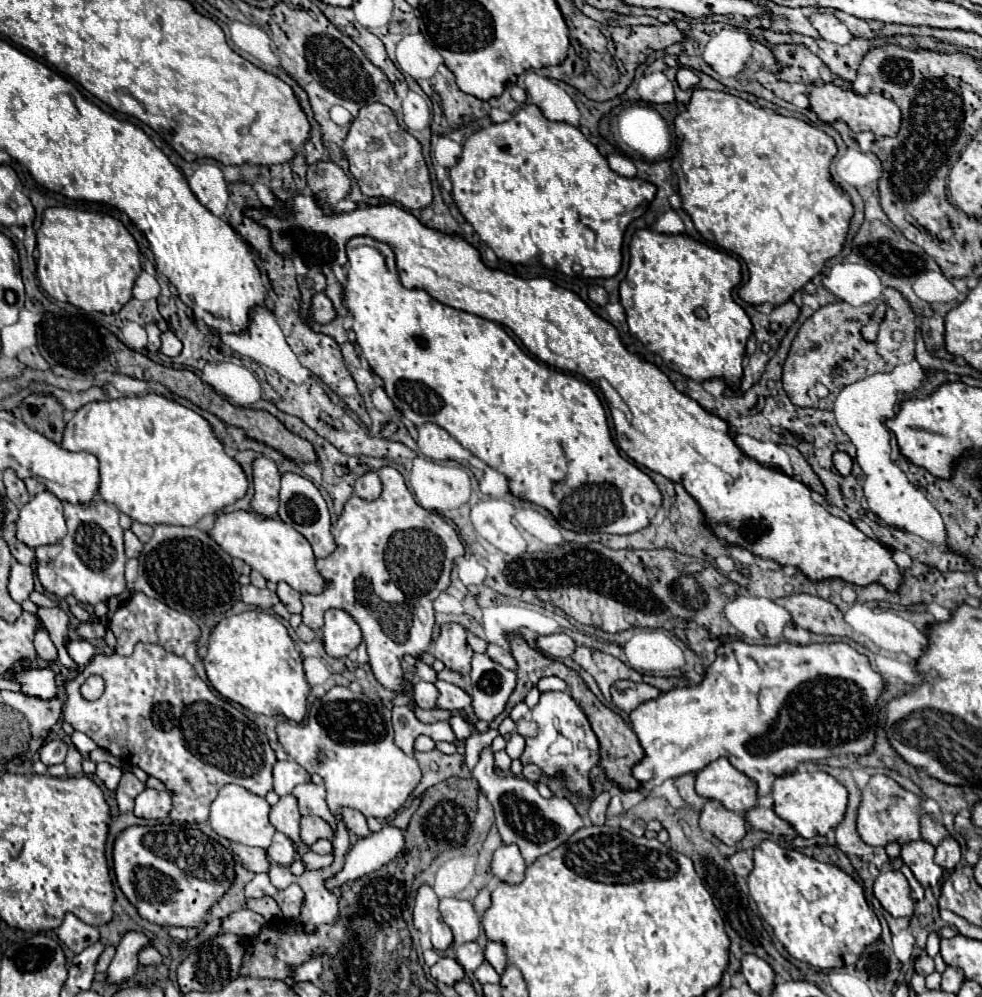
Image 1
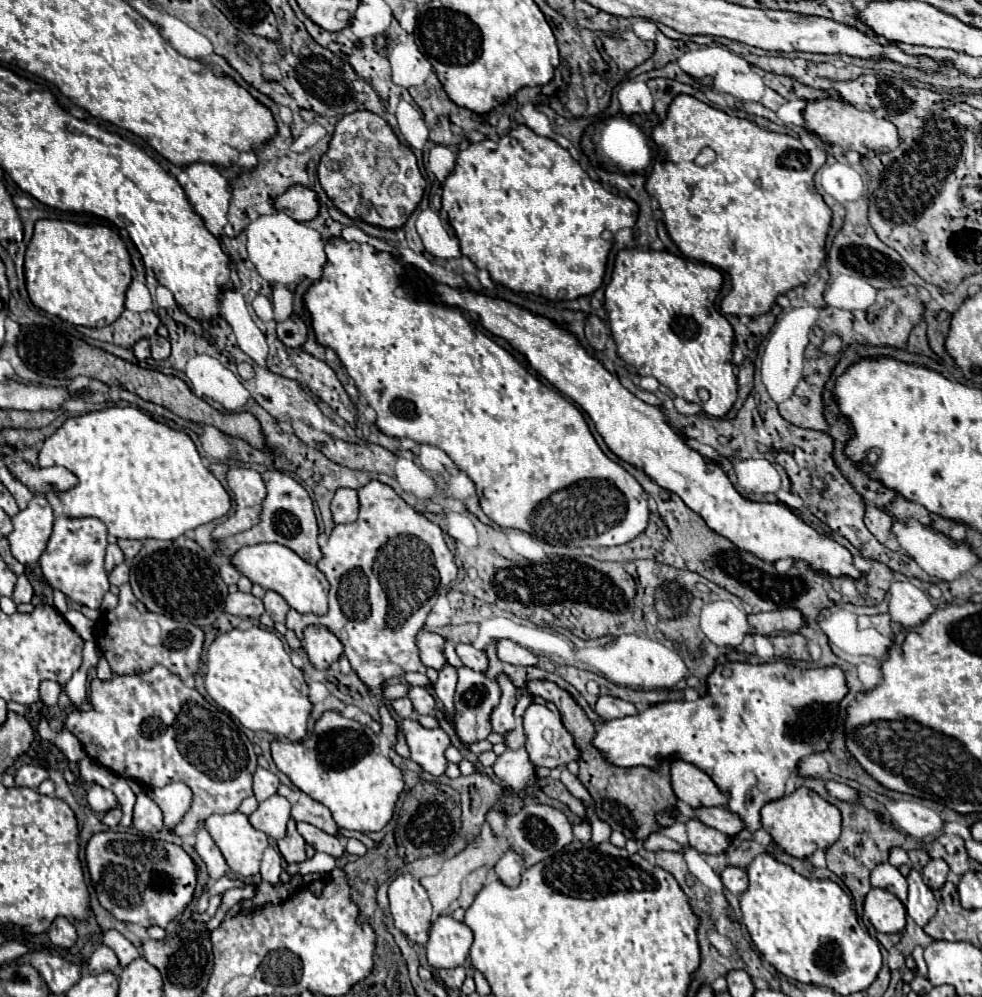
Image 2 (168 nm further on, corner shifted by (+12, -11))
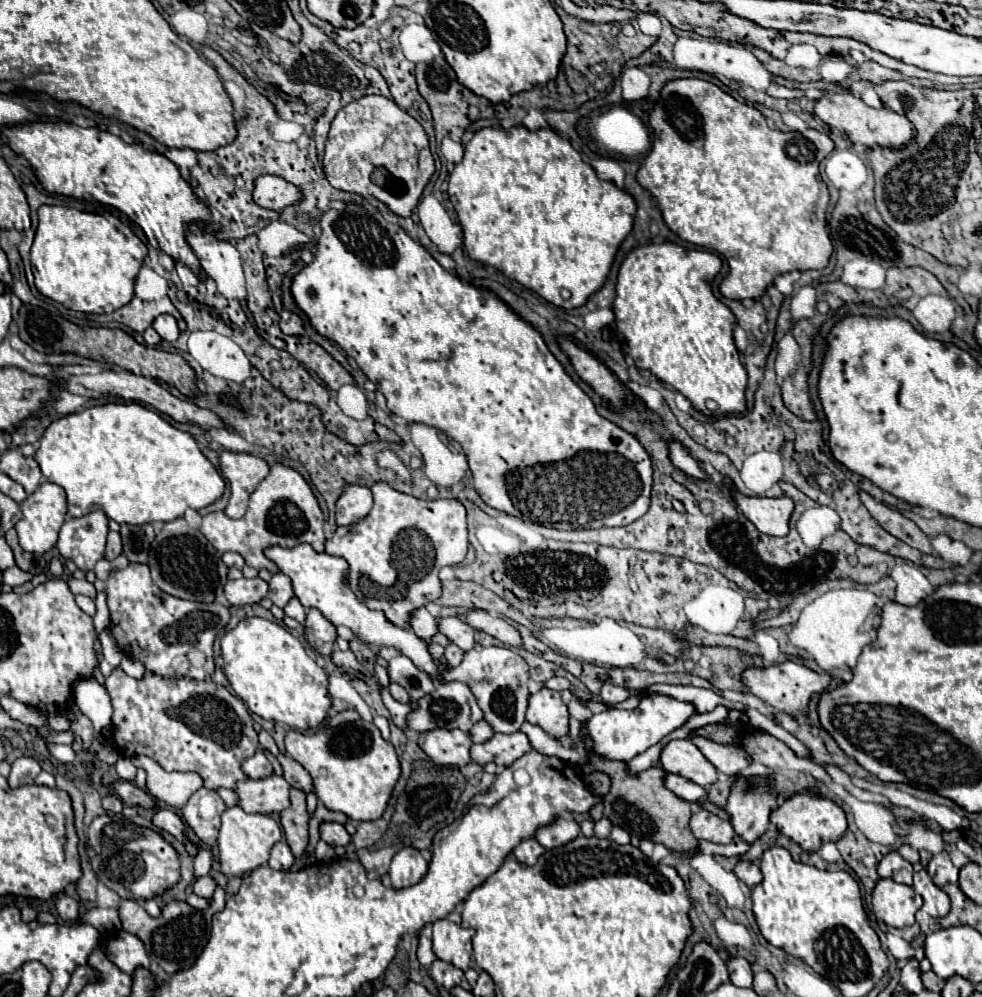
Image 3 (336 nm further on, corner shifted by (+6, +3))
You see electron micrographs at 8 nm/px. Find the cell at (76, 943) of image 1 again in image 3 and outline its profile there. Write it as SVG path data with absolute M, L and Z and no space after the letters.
M61 893L61 895L57 897L55 909L57 909L57 915L59 915L65 923L71 923L71 921L75 921L75 919L79 917L79 903L77 903L73 897L65 895L65 893Z

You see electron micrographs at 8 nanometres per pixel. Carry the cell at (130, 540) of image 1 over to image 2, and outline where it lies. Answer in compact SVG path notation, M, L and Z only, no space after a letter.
M109 545L107 547L107 555L105 555L105 569L111 573L113 567L119 565L119 563L123 563L123 561L125 561L125 555L119 549L119 545Z

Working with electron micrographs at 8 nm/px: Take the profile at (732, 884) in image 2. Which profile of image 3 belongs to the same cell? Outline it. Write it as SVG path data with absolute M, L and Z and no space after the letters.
M739 861L739 863L735 865L733 873L735 873L747 887L755 887L755 885L761 883L761 879L763 879L759 867L757 867L755 863L751 863L751 861Z

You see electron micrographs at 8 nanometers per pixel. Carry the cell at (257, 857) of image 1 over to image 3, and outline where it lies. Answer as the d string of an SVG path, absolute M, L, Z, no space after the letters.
M201 787L199 791L195 791L189 797L189 801L183 805L181 813L183 813L183 819L187 821L187 825L195 831L195 835L203 843L215 845L223 809L225 809L223 799L215 791Z

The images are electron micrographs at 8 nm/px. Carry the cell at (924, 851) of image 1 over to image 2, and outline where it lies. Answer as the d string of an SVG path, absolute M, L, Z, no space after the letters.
M911 869L907 875L909 883L909 899L907 899L907 913L913 917L913 921L921 927L929 923L937 909L937 901L933 897L933 891L923 883L923 877L919 871Z

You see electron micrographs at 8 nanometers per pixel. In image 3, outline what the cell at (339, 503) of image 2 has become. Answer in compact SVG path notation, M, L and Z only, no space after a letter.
M349 485L337 501L337 525L351 525L371 511L373 495L367 487Z

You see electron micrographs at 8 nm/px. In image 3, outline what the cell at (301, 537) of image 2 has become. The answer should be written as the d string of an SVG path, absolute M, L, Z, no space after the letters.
M275 463L269 475L251 493L249 507L243 517L231 519L225 515L225 511L207 513L199 529L219 553L235 551L245 559L247 565L255 569L267 569L271 575L275 575L279 573L279 569L277 565L265 565L265 549L271 545L291 549L295 545L309 543L317 553L323 553L323 521L323 511L319 509L319 503L307 481L297 471L283 467L281 463Z

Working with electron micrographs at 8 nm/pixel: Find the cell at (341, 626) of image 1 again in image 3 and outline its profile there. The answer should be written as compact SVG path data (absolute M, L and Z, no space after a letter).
M311 607L305 617L305 637L311 649L315 649L321 655L331 655L337 639L335 625L329 619L325 619L319 609Z

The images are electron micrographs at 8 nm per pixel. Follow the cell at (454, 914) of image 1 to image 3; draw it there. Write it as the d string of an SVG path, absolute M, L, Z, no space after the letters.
M439 919L433 923L433 953L437 959L447 961L461 971L467 971L471 963L473 933L473 929L461 929L449 919Z

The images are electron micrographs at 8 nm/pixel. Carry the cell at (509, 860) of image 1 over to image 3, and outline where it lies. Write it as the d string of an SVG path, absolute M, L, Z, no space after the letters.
M525 839L521 841L515 849L513 849L513 855L517 857L519 863L525 863L525 865L535 865L535 861L541 857L545 849L537 843L537 839Z

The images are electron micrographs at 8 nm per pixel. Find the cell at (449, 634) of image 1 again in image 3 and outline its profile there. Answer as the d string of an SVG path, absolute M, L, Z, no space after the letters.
M425 607L415 609L415 613L411 613L409 623L411 623L411 629L425 641L429 641L437 633L437 619Z

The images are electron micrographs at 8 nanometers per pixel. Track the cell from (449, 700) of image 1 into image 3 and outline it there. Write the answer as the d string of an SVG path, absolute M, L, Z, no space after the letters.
M397 655L387 661L387 673L389 673L391 681L395 681L407 689L407 693L413 701L429 695L435 689L429 675L423 673L421 669L417 669L413 665L413 661L403 655Z

